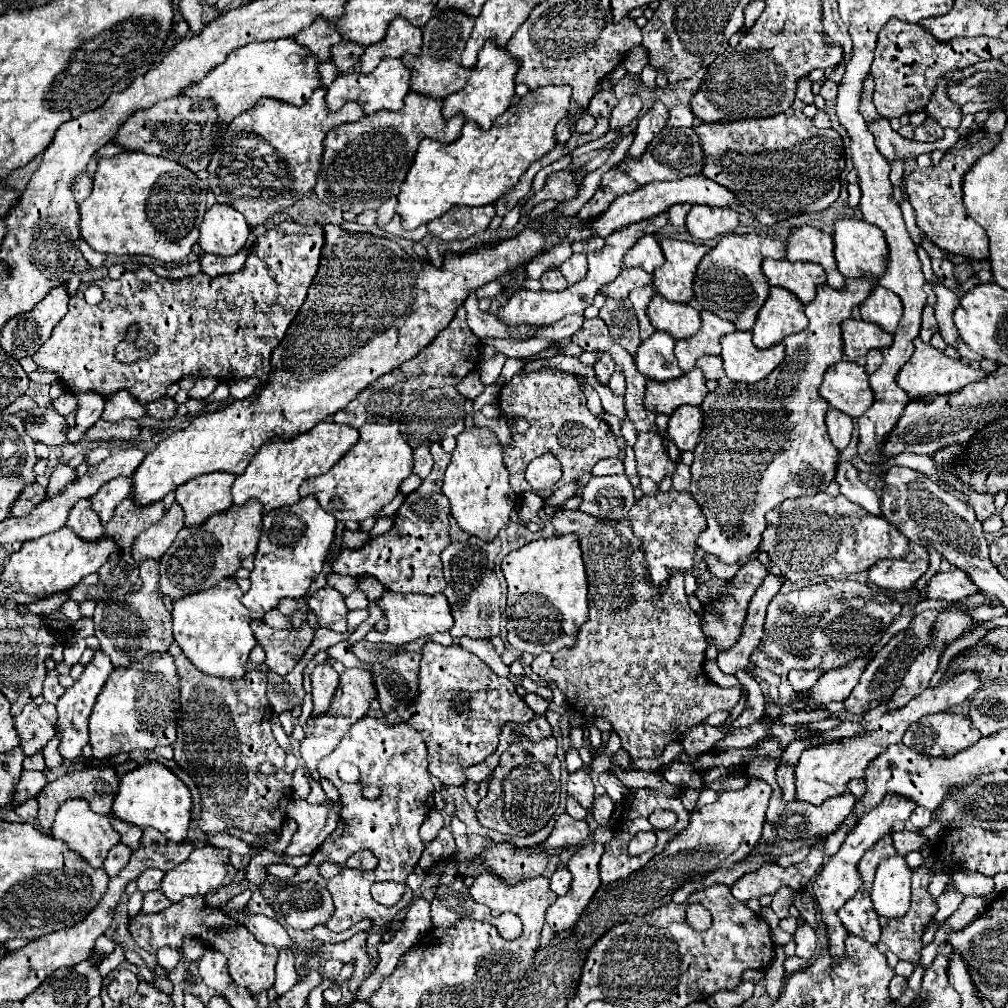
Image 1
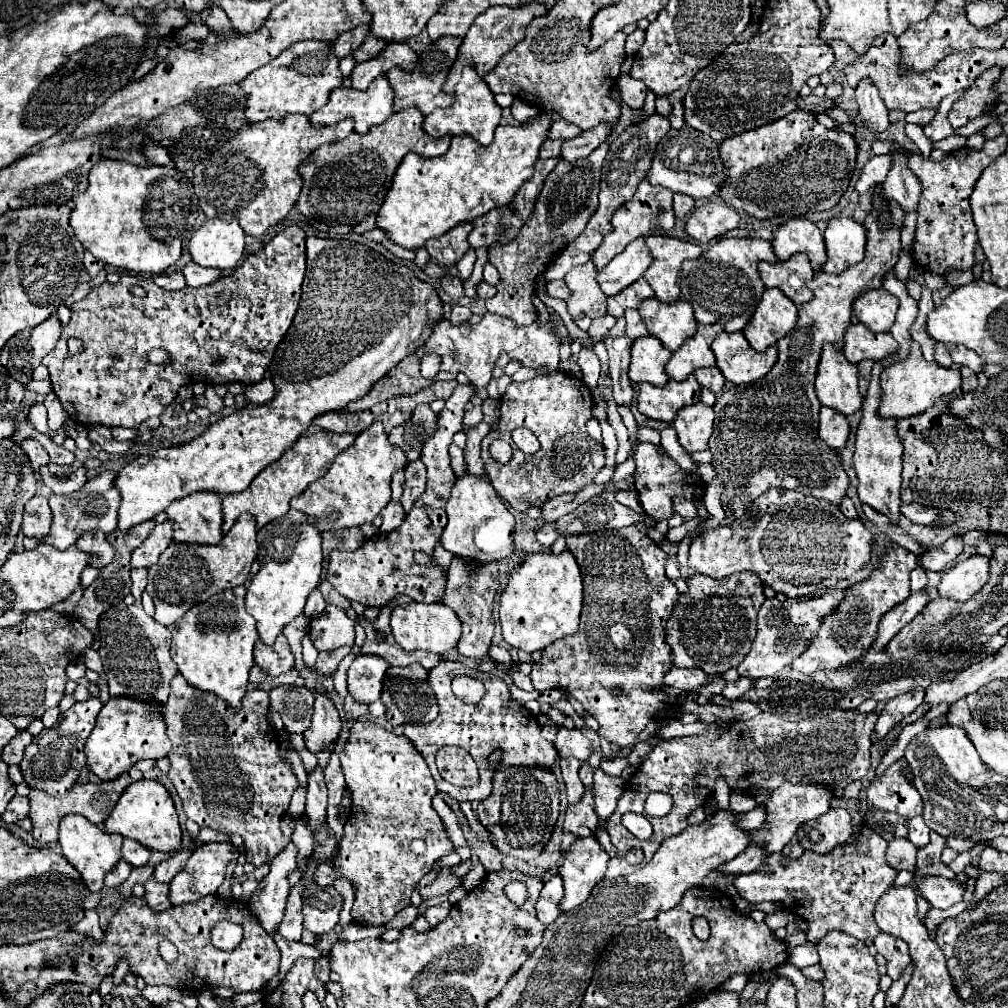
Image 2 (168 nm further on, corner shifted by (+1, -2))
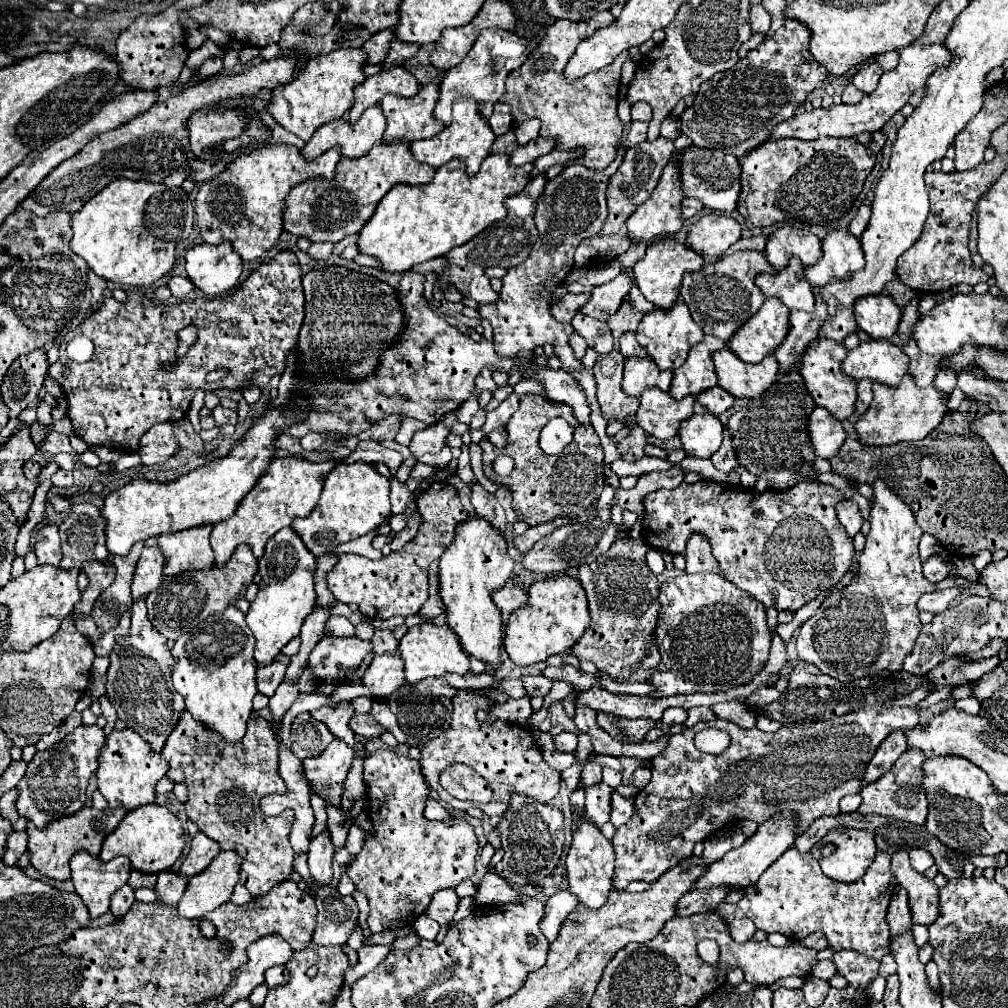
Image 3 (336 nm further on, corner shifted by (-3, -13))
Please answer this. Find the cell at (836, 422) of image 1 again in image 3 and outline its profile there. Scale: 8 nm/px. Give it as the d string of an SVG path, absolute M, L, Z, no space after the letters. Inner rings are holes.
M816 406L808 418L808 436L810 436L810 444L816 452L816 456L820 458L832 458L838 454L840 446L846 440L846 432L842 428L842 422L834 416L830 416L830 412L826 412L826 408Z

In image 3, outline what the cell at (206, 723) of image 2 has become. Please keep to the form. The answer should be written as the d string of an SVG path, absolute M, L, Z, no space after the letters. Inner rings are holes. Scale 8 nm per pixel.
M184 710L162 750L162 758L170 768L180 768L186 776L188 818L208 838L216 842L232 840L248 850L240 868L240 884L244 884L252 896L262 896L272 886L290 878L294 870L294 848L290 848L288 834L294 812L284 810L280 816L266 816L260 810L260 798L286 792L286 784L278 776L278 742L270 722L250 718L246 736L238 744L228 744L200 722L194 722Z

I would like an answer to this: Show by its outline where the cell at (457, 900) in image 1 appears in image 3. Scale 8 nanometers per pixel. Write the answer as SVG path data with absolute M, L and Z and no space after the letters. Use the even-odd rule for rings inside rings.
M420 916L420 918L412 924L412 930L414 930L414 934L418 934L422 940L436 940L436 934L438 934L440 926L438 926L438 922L434 922L432 918Z

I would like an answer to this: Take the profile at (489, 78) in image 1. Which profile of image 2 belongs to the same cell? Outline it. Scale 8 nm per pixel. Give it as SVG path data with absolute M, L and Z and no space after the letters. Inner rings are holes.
M466 65L460 77L460 83L456 85L456 101L446 109L436 109L434 113L430 113L426 117L424 131L432 137L442 137L446 133L450 135L466 133L474 137L478 143L490 145L490 141L494 139L494 129L500 123L500 115L502 115L502 107L494 101L494 93L490 93L490 87L486 85L486 81L478 77L478 71L472 65Z

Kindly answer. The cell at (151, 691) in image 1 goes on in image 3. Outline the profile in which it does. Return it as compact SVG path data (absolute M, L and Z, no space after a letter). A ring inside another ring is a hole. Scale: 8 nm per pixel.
M114 730L110 738L106 738L106 744L100 754L100 766L96 772L98 778L98 790L108 800L110 808L126 808L134 810L144 804L154 804L156 792L154 786L160 778L164 778L168 772L166 760L162 760L160 754L150 750L150 744L142 740L134 730Z

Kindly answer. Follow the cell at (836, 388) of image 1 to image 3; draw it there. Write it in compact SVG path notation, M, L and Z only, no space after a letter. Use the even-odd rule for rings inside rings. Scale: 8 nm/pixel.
M816 338L806 348L802 364L800 364L804 386L806 386L808 394L814 398L816 406L826 408L838 420L848 418L854 412L854 402L856 402L856 382L854 382L854 378L846 376L840 370L840 362L844 360L846 352L848 350L846 350L846 346L842 342L826 340L826 338Z

